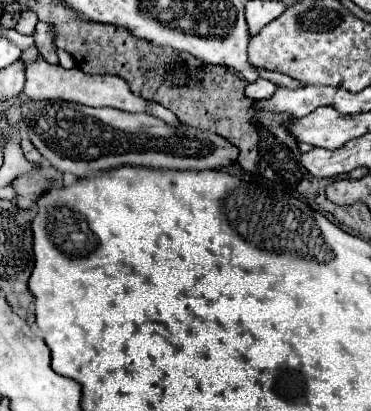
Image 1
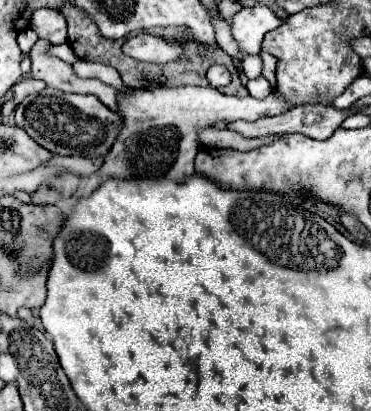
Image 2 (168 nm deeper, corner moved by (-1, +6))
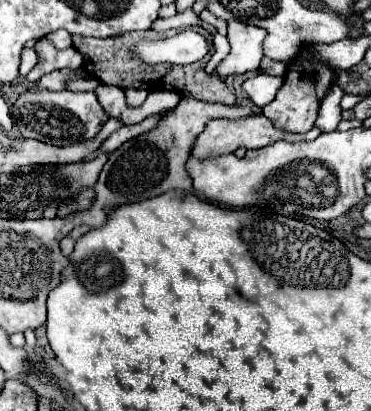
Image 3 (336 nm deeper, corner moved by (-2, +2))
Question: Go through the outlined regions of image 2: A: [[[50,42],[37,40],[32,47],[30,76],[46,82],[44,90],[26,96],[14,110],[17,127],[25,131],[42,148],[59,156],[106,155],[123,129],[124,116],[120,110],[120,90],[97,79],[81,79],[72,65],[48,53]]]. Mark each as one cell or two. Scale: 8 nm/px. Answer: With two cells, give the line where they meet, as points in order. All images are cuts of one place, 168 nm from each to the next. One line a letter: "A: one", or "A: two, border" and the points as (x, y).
A: two, border (46, 86), (49, 85), (67, 92), (96, 95), (123, 119)

